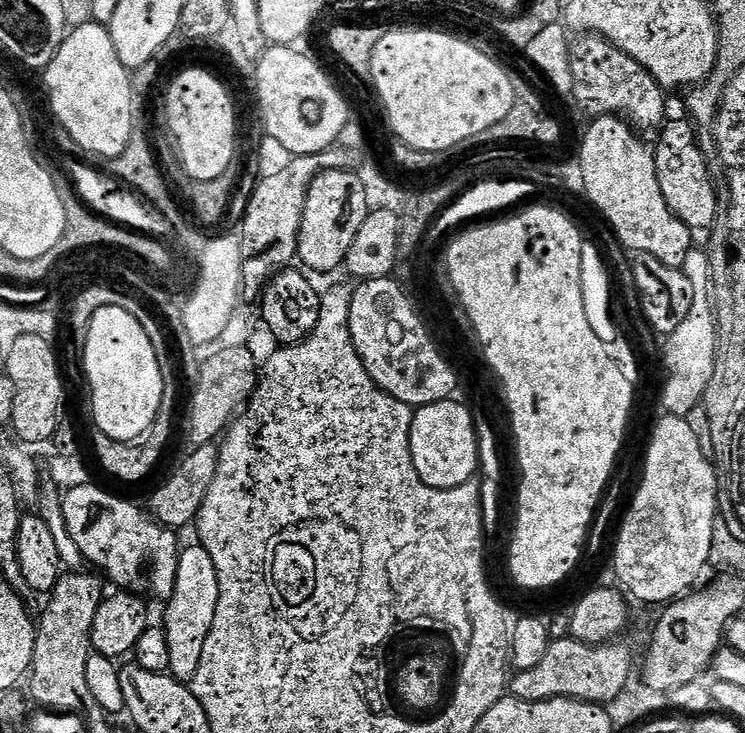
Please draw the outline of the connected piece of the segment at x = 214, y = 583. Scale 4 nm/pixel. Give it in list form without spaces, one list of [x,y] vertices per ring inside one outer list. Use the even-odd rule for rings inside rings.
[[[192,542],[179,553],[177,562],[177,580],[174,582],[173,594],[166,601],[168,609],[164,612],[162,627],[166,634],[166,643],[170,646],[170,666],[168,672],[176,680],[191,682],[198,674],[202,662],[202,646],[210,638],[214,626],[214,614],[218,614],[218,570],[214,568],[214,558],[206,554],[199,542]]]

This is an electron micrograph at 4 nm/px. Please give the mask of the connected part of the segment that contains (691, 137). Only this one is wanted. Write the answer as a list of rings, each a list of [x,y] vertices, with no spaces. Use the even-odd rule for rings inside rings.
[[[669,119],[655,137],[657,140],[654,151],[658,186],[662,186],[662,198],[666,198],[666,206],[670,206],[670,210],[679,220],[686,222],[692,232],[693,241],[704,246],[715,233],[719,199],[712,185],[712,175],[708,172],[709,157],[704,156],[696,136],[698,137],[698,132],[691,119]]]

